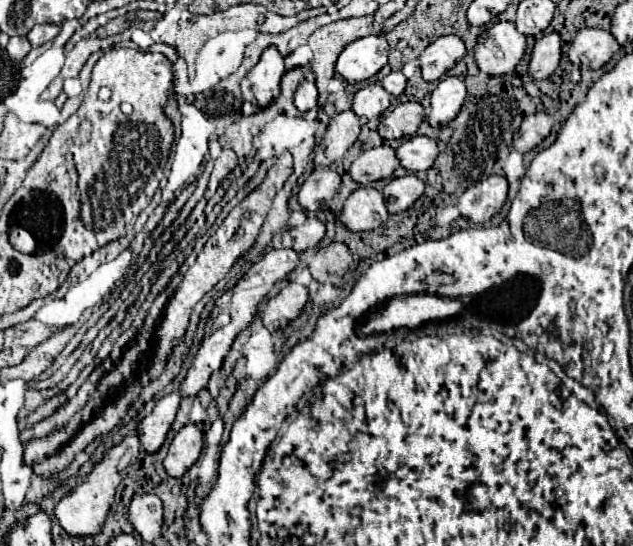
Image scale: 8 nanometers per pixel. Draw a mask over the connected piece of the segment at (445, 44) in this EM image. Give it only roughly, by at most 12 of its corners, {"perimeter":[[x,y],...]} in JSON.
{"perimeter":[[457,35],[439,37],[419,57],[425,81],[441,79],[463,55]]}

